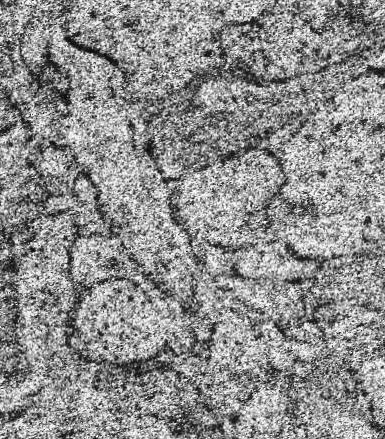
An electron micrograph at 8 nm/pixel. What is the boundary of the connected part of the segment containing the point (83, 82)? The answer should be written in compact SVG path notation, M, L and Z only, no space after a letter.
M57 19L55 25L51 27L49 55L51 55L51 63L69 75L67 101L71 107L69 107L69 115L59 119L57 129L59 129L61 137L65 139L65 143L69 145L81 173L87 175L93 181L93 185L97 187L97 201L99 201L97 217L103 223L107 223L113 237L119 239L125 255L129 255L129 259L133 261L137 271L141 271L141 275L145 275L145 279L155 289L173 297L187 313L191 309L191 303L196 301L193 289L199 282L199 263L193 255L192 239L177 223L173 207L169 203L167 187L145 149L147 141L145 141L145 131L143 131L141 119L139 119L135 107L125 97L125 73L105 55L69 43L65 29L63 29L63 19Z

